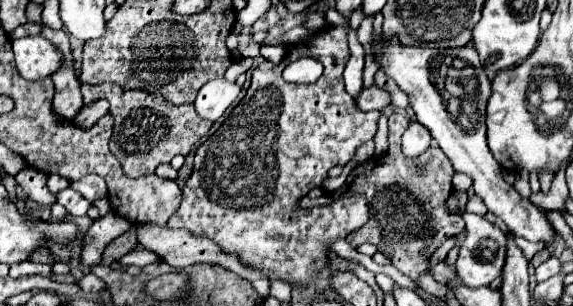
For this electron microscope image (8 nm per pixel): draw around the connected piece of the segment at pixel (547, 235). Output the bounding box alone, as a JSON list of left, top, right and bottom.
[373,40,557,246]

